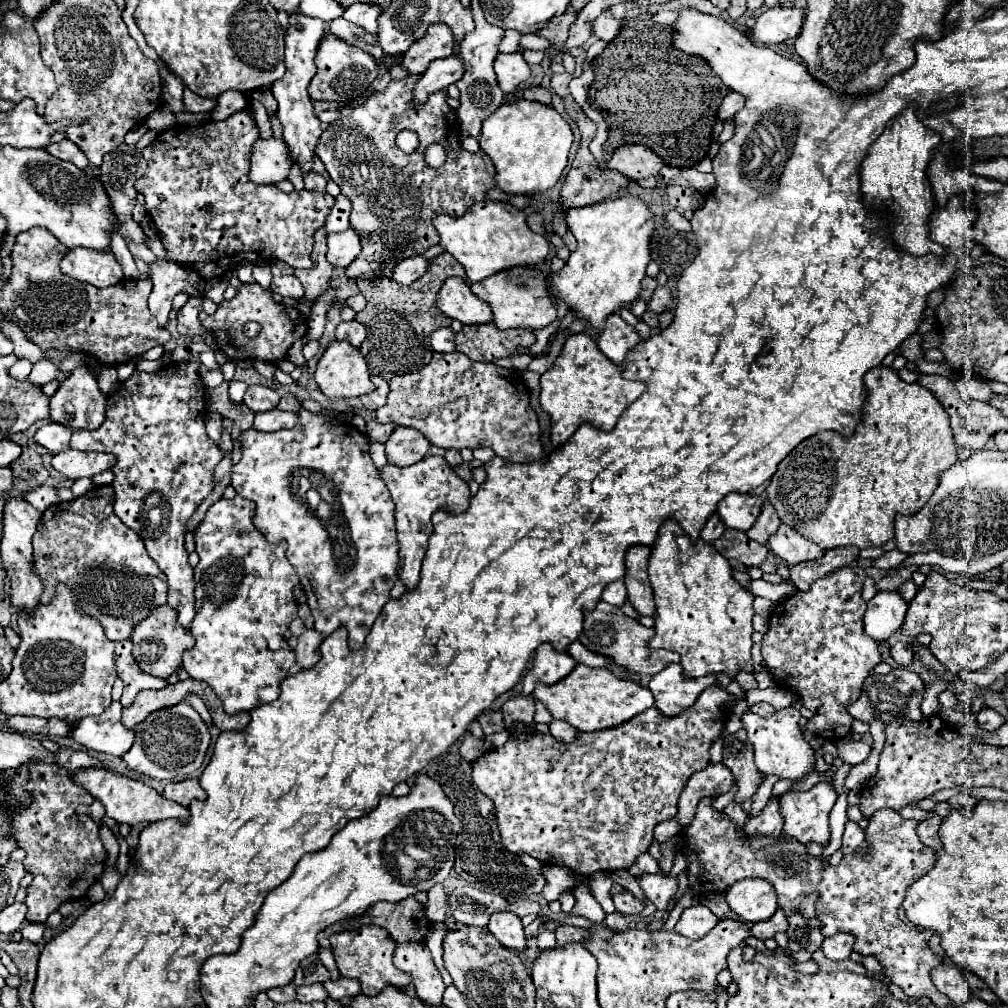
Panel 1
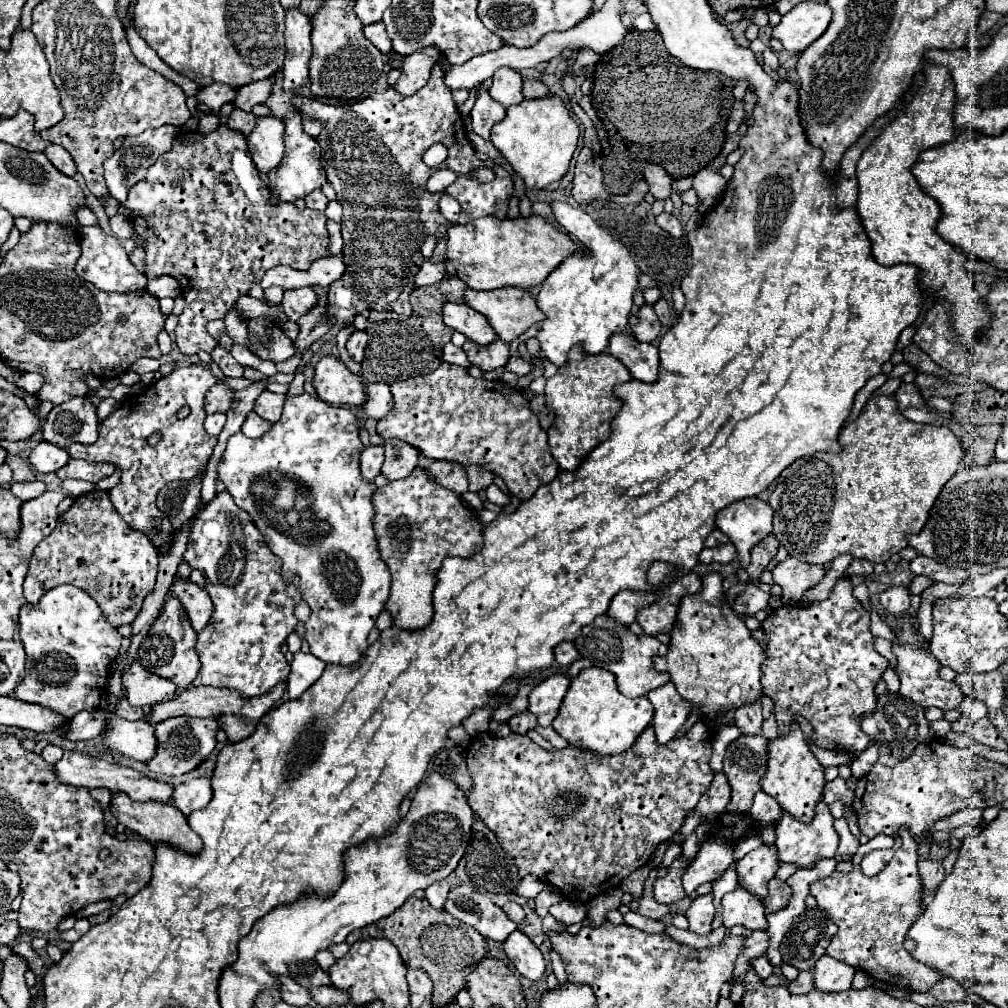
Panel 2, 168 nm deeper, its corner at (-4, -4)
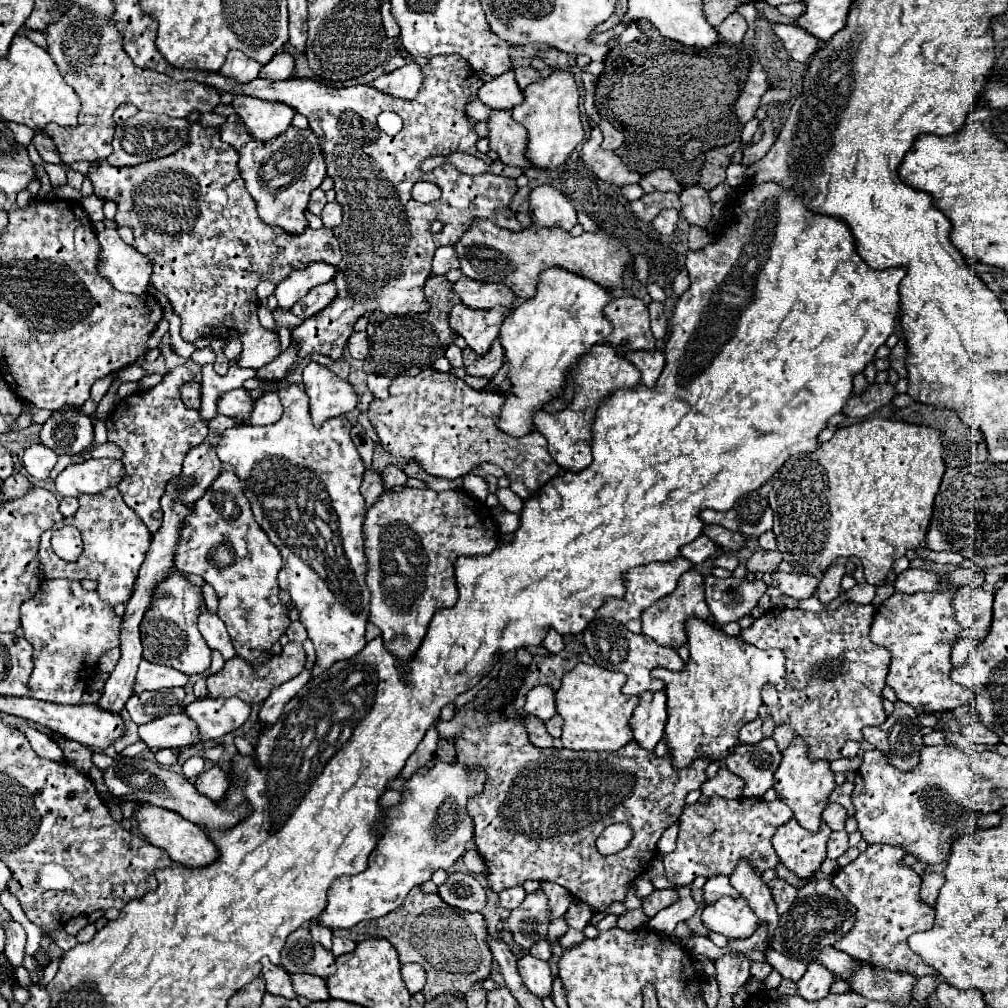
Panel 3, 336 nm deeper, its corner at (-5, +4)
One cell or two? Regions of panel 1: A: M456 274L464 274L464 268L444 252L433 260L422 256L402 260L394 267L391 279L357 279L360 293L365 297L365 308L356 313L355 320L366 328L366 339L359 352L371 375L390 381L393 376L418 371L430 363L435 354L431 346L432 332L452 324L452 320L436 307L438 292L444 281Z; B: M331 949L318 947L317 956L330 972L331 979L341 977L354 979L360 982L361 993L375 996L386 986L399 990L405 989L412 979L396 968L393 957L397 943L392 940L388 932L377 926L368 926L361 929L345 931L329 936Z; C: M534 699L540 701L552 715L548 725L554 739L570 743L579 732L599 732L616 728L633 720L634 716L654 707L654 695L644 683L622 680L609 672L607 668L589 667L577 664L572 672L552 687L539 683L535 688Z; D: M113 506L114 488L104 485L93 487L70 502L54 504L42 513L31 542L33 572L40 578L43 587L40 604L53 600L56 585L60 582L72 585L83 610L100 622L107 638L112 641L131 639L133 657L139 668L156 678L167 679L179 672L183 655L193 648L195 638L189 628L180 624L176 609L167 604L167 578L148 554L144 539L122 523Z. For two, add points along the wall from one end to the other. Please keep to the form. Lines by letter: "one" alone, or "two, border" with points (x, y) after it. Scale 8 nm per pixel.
A: two, border (431, 260), (427, 270), (409, 285), (397, 283), (391, 279)
B: two, border (331, 949), (336, 969), (341, 976)
C: two, border (552, 719), (558, 718), (567, 721), (577, 732)
D: two, border (166, 603), (155, 607), (142, 619), (131, 631), (131, 638)

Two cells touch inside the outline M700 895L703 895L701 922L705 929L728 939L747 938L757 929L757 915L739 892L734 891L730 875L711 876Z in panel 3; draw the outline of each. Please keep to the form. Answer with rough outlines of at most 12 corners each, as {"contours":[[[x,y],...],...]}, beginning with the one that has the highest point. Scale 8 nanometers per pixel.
{"contours":[[[730,875],[711,876],[700,895],[703,905],[713,904],[723,896],[737,899]],[[743,897],[704,905],[705,929],[728,939],[747,938],[757,915]]]}

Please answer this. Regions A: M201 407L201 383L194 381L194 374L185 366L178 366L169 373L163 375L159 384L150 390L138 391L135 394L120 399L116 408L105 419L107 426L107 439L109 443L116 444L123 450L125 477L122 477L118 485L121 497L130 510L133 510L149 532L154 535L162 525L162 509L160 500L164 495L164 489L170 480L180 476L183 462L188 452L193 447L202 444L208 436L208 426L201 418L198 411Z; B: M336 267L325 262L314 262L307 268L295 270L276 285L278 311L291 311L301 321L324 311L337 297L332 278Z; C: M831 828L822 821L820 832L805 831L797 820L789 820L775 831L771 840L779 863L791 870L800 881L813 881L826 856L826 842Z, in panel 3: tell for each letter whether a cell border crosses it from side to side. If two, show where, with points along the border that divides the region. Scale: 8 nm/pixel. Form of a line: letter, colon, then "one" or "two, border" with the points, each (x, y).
A: two, border (193, 381), (186, 382), (179, 389), (179, 395), (180, 399), (188, 407), (197, 411)
B: two, border (331, 278), (329, 281), (314, 285), (290, 310)
C: one

